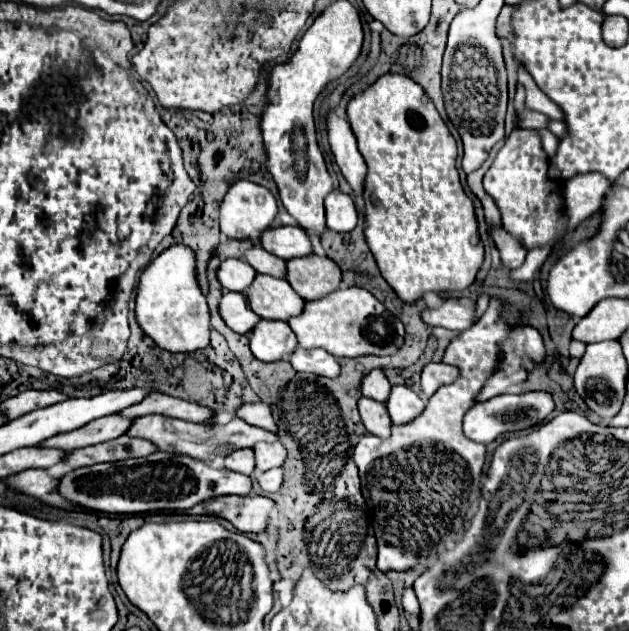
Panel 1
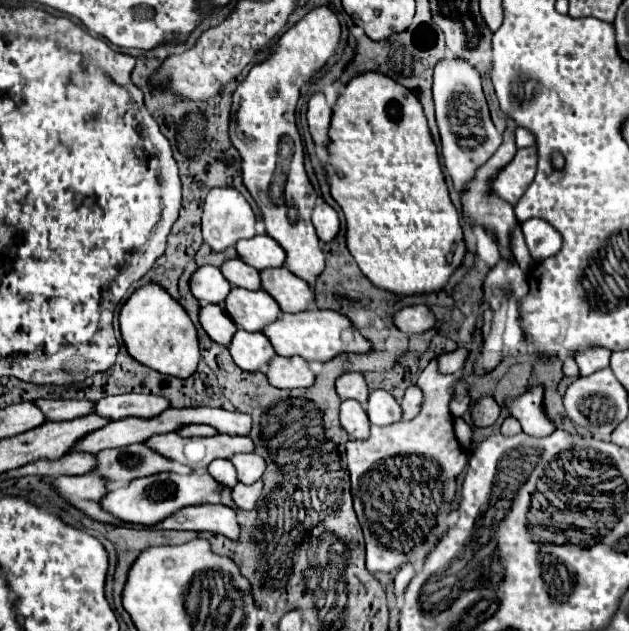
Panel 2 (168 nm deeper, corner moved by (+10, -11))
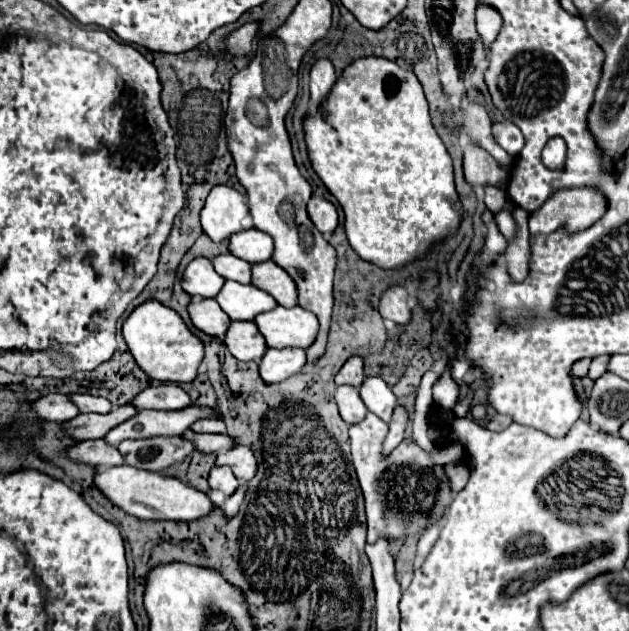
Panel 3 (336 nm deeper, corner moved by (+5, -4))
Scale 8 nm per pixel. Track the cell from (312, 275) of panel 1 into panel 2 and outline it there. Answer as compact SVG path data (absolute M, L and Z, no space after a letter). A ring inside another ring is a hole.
M286 266L266 268L260 272L262 290L266 290L282 312L302 312L314 302L314 292L306 280L298 280Z

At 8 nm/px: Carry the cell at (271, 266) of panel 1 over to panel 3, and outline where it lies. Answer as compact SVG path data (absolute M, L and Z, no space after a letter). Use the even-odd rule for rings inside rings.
M225 253L225 255L213 257L211 263L223 279L233 279L237 283L251 283L251 265L247 261L231 253Z

